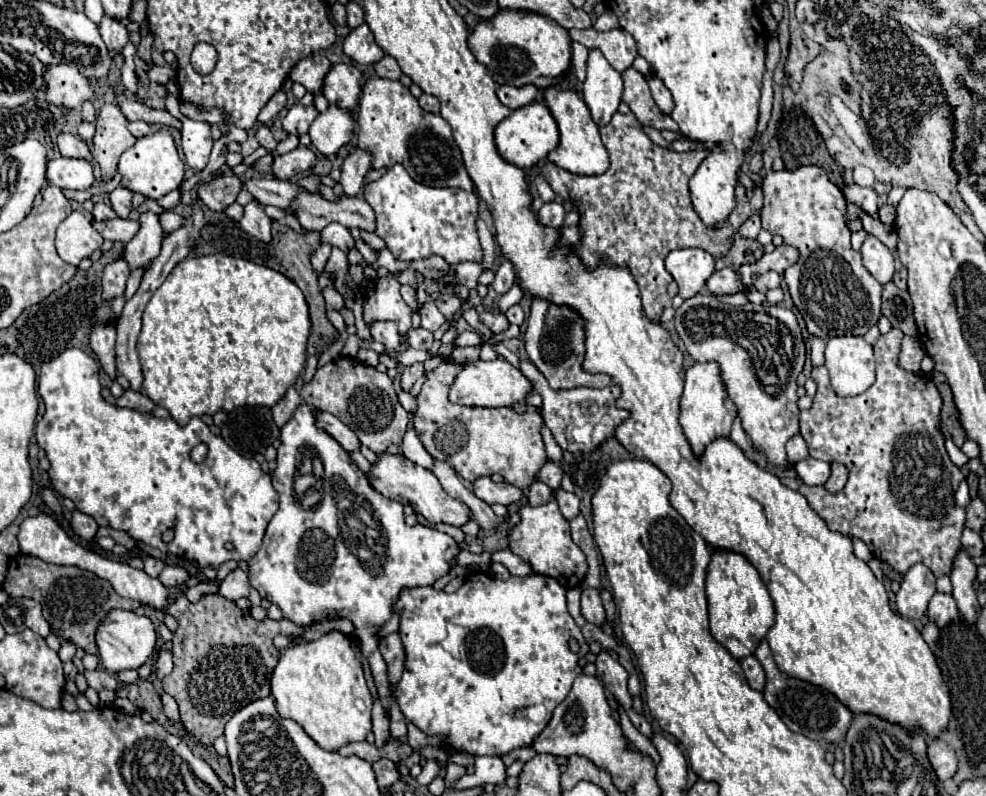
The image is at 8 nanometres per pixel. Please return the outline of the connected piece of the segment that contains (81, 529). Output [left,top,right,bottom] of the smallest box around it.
[70,511,98,541]

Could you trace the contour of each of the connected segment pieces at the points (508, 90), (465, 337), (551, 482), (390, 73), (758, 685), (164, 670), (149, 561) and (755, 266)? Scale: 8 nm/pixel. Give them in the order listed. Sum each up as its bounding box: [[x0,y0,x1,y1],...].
[[498,85,538,109],[452,331,488,347],[538,461,562,489],[374,55,402,79],[740,655,764,691],[154,651,172,679],[144,557,164,577],[738,245,800,287]]

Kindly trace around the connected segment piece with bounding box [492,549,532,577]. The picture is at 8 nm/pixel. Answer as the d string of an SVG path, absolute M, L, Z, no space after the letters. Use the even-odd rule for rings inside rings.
M498 549L492 553L492 563L502 563L512 575L530 575L532 569L528 563L524 563L518 555L514 555L510 549Z

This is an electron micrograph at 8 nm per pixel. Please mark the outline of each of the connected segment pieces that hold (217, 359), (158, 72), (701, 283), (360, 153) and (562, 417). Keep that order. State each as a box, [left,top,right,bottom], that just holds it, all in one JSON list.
[[138,253,310,425],[148,65,174,85],[666,249,714,299],[342,147,372,195],[520,361,626,451]]

